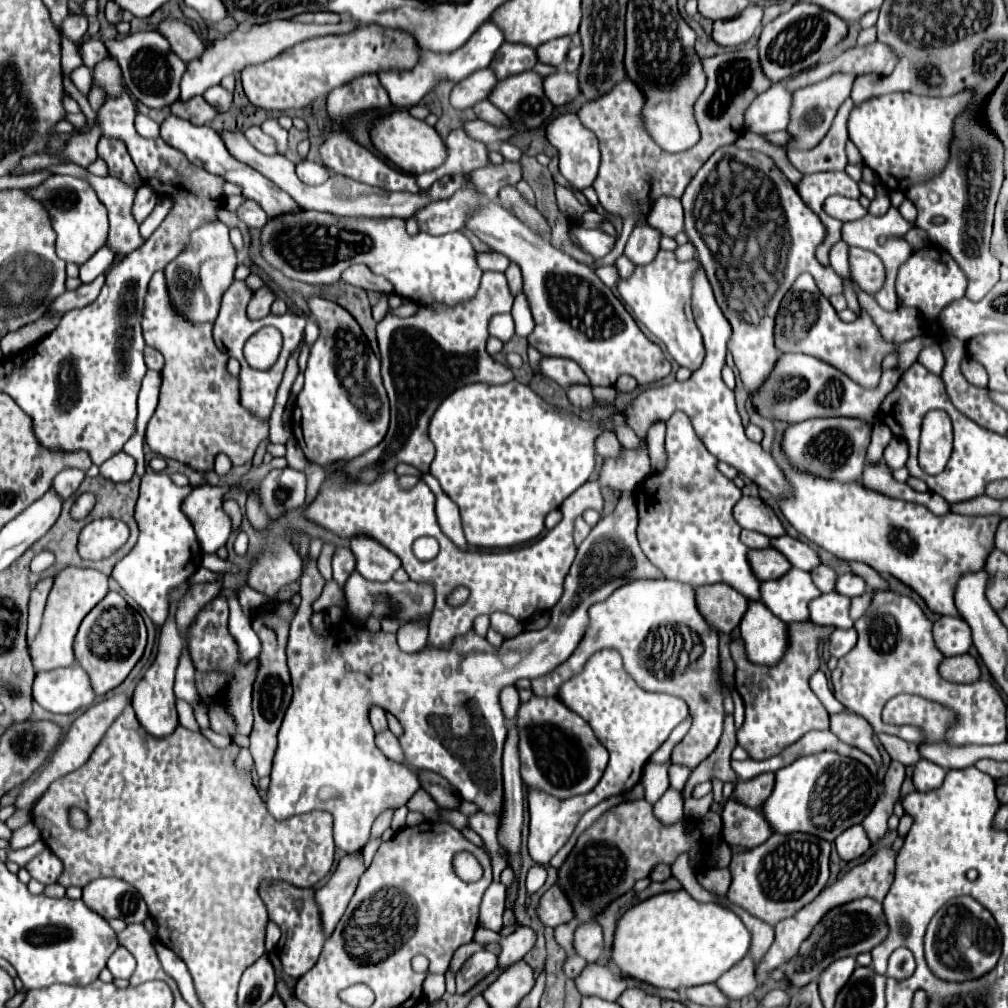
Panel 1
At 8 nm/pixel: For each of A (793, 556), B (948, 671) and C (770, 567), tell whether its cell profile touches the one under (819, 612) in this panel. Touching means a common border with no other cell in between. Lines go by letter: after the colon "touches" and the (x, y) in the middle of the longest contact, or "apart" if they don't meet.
A: apart
B: apart
C: apart

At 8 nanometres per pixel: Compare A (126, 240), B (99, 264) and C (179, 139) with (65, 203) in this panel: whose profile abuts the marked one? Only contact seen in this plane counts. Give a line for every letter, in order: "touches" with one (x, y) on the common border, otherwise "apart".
A: touches (95, 194)
B: touches (92, 254)
C: apart

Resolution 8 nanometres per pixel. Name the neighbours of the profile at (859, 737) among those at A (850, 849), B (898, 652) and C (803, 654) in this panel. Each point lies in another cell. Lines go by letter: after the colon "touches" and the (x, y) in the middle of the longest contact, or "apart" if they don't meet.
A: apart
B: touches (864, 719)
C: touches (829, 721)

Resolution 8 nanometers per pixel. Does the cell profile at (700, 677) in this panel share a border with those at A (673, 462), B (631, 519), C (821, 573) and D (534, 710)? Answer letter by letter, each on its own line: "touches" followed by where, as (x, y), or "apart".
A: touches (680, 582)
B: touches (586, 629)
C: apart
D: touches (546, 696)

